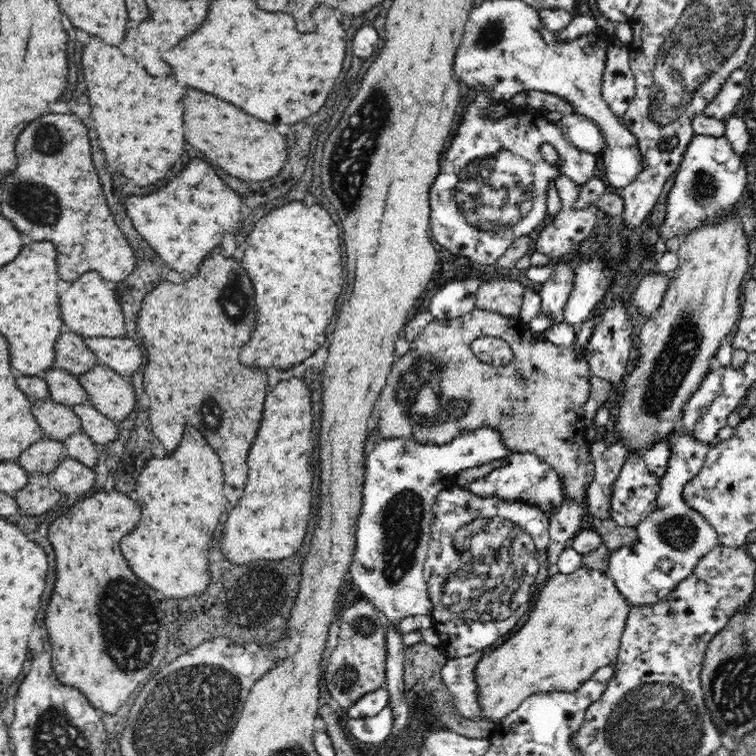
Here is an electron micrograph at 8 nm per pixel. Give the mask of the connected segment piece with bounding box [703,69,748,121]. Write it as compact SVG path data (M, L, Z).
M742 69L733 70L725 80L720 92L706 105L703 114L723 121L732 116L738 116L738 104L744 98L744 92L748 86L746 73Z

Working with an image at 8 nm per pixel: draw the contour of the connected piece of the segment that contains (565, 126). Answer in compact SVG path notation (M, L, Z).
M573 112L571 115L563 116L557 125L567 140L583 151L594 155L605 148L606 142L600 127L585 116Z

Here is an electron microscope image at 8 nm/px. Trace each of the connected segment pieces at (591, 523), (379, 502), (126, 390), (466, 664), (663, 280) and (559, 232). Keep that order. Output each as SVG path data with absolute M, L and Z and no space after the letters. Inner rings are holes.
M582 516L581 528L596 531L603 540L606 548L612 552L618 550L622 545L629 545L637 538L637 528L620 526L611 518L602 520L594 516Z
M482 427L473 431L462 431L450 442L443 445L428 444L404 437L390 437L379 440L367 457L365 457L365 479L363 484L362 506L356 520L356 548L350 564L351 582L358 588L361 598L369 598L370 602L386 616L386 682L385 689L390 695L390 711L394 715L392 734L388 742L398 742L402 730L408 724L409 693L405 690L403 681L403 664L405 649L403 636L397 631L395 624L406 618L418 615L431 616L434 605L427 591L424 565L431 535L431 520L433 503L437 494L447 486L452 485L461 470L482 466L491 460L506 458L513 450L508 449L494 428Z
M96 365L78 376L87 392L87 404L116 422L128 418L135 406L134 387L129 377L114 372L106 365Z
M480 649L470 656L448 659L441 668L441 679L452 693L457 711L468 719L480 719L482 715L474 670L484 654L484 650Z
M660 271L646 273L643 277L631 298L631 302L635 305L640 316L648 318L661 307L671 278Z
M560 174L555 179L555 186L560 196L560 211L558 216L552 219L550 224L542 226L534 238L533 251L540 252L550 258L559 258L577 250L583 240L590 236L596 224L596 212L598 207L595 204L588 205L583 209L576 209L575 204L580 198L582 185L574 182L570 177Z

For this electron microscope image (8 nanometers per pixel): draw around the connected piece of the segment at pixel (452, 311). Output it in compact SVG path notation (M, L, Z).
M455 277L455 281L446 283L431 298L429 311L437 321L447 321L463 314L472 312L475 308L474 298L485 280L461 279Z

